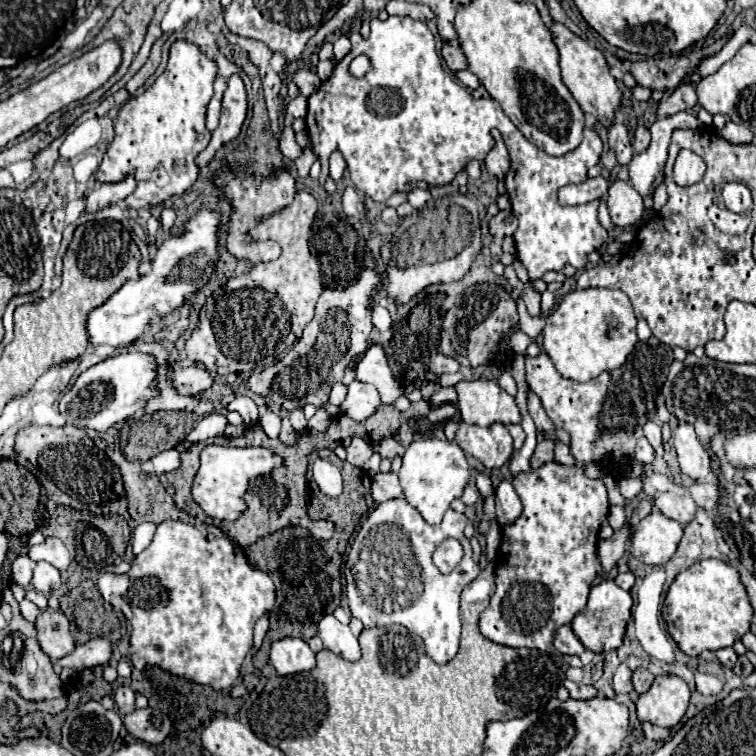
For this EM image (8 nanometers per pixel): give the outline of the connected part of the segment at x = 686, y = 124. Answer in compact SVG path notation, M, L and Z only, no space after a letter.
M680 111L666 119L656 119L650 127L652 143L646 151L638 153L630 161L630 185L642 195L648 197L654 193L656 185L664 179L664 165L668 157L670 135L674 129L698 129L702 123L694 113Z

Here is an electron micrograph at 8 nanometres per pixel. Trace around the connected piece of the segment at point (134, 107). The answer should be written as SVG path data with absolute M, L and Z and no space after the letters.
M174 41L170 45L170 57L164 73L138 97L130 99L126 105L120 107L118 117L114 119L114 141L108 145L104 159L96 171L96 179L102 183L116 183L122 181L126 175L134 175L138 181L136 191L128 197L128 207L142 209L164 203L172 195L182 195L192 187L192 183L198 177L198 167L194 163L194 157L208 145L210 131L204 125L206 117L206 105L212 99L212 83L216 79L218 67L216 61L206 57L196 45L188 41Z

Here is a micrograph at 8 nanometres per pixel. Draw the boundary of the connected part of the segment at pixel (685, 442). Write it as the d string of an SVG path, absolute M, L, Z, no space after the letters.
M680 423L674 431L674 449L678 451L678 463L684 475L694 481L706 481L710 477L710 457L690 423Z

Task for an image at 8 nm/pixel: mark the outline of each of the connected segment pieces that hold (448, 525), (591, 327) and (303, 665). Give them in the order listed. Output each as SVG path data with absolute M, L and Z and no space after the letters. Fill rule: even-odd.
M392 499L376 505L376 509L368 515L368 519L362 523L350 551L346 557L346 597L348 597L348 607L352 617L360 619L364 627L386 627L388 623L398 623L404 625L410 633L416 633L422 637L426 645L426 653L436 661L436 663L448 663L456 653L458 653L458 641L460 641L460 591L476 579L480 567L472 559L472 549L470 541L464 537L464 527L468 519L462 513L456 513L448 509L444 513L442 523L438 525L428 525L420 513L408 505L406 499ZM446 537L456 537L462 543L464 557L458 565L456 571L442 575L434 563L432 563L432 553L436 545L440 545Z
M574 289L566 293L554 307L554 311L546 317L542 337L542 347L560 375L584 383L598 377L602 371L620 367L626 361L638 341L636 315L632 311L628 295L620 289Z
M284 637L272 643L270 661L278 675L292 675L300 671L312 671L316 665L314 653L300 637Z

